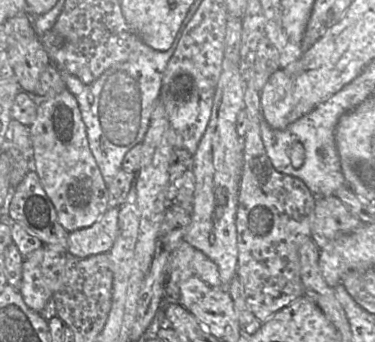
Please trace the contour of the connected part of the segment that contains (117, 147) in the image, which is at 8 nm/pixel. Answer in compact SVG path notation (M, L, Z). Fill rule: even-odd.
M178 31L168 50L157 51L143 45L139 57L111 66L91 84L84 84L69 72L57 68L67 89L78 102L89 147L105 183L121 170L125 154L142 143L151 114L160 99L163 74L182 32Z

